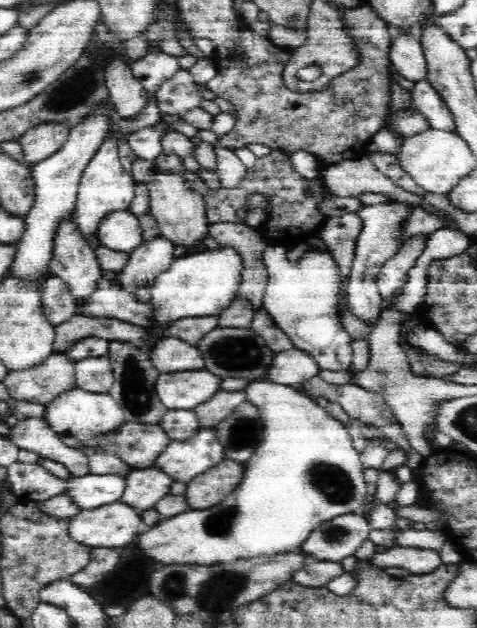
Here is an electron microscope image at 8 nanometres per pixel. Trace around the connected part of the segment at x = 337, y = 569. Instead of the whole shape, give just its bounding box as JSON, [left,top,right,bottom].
[292,557,345,588]

